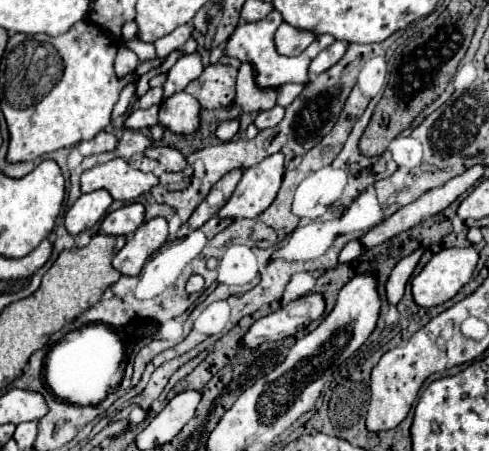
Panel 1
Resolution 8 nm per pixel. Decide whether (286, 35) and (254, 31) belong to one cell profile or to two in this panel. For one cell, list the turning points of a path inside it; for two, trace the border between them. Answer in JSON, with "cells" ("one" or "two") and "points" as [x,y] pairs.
{"cells":"two","points":[[283,22],[277,28],[277,32],[275,32],[275,48],[283,56],[298,56],[316,40],[316,37]]}

